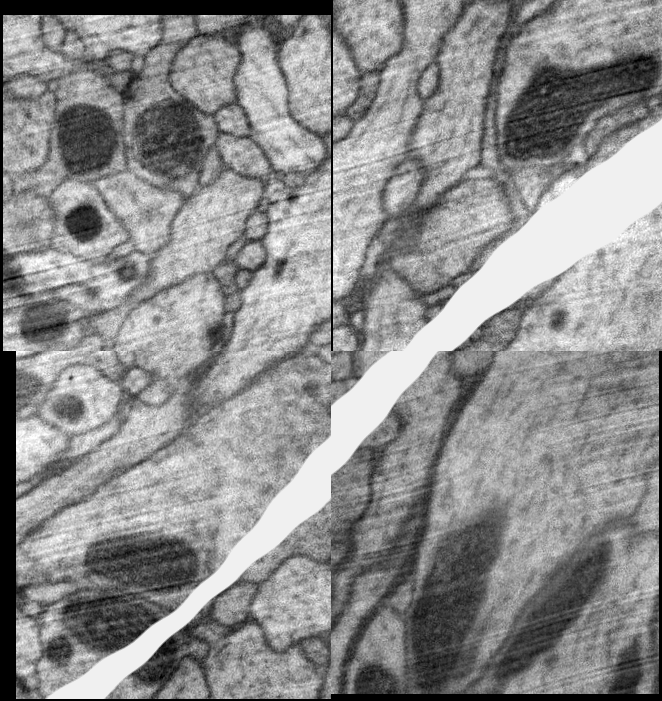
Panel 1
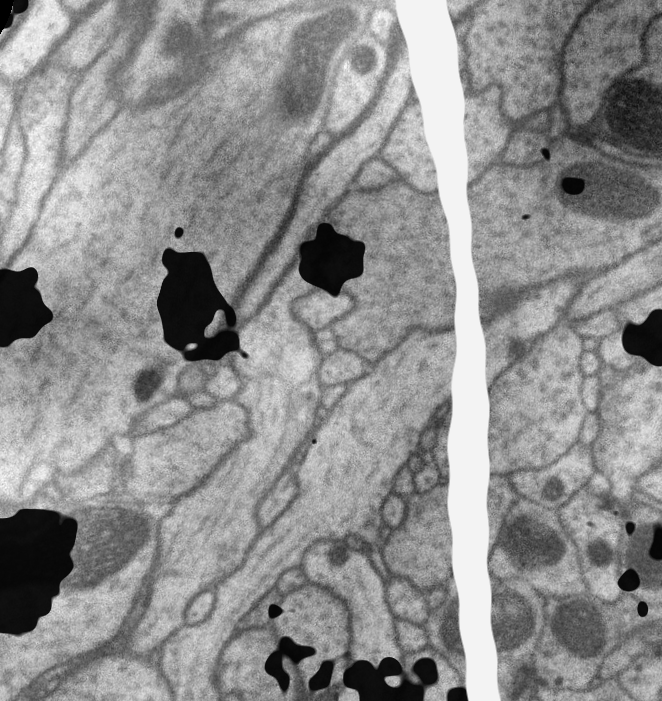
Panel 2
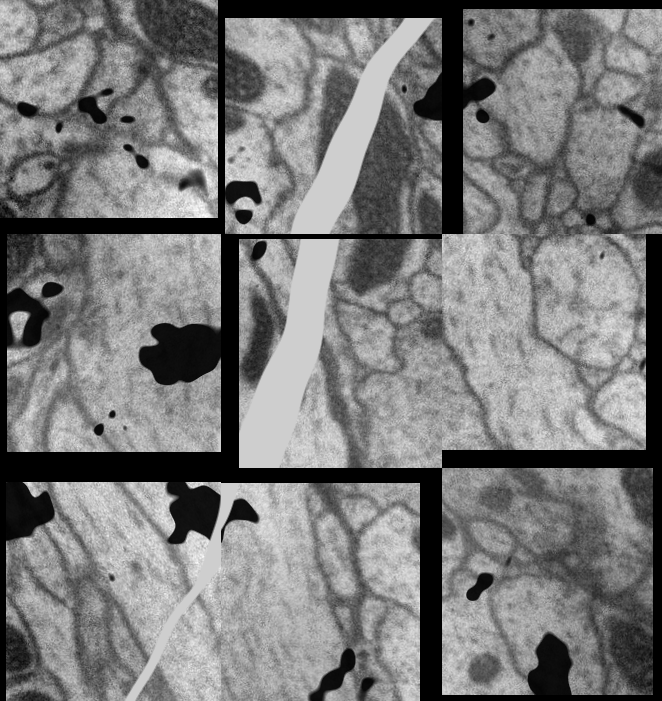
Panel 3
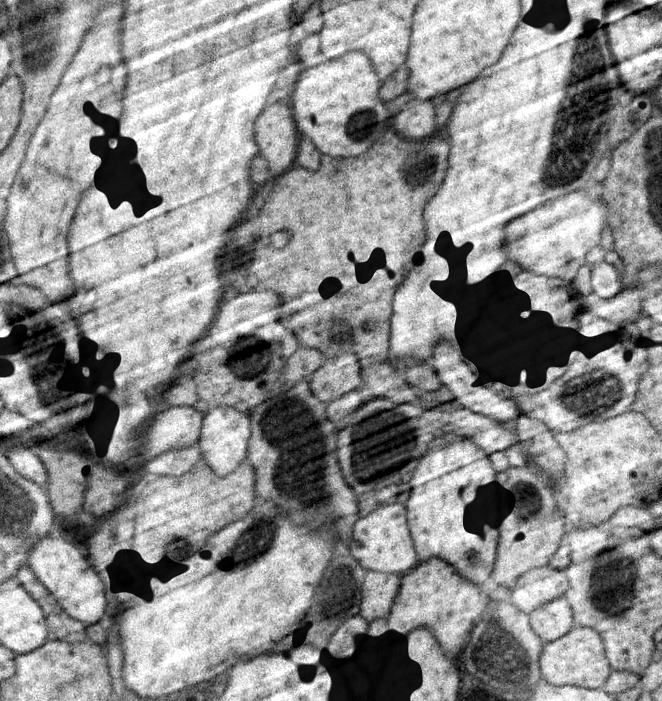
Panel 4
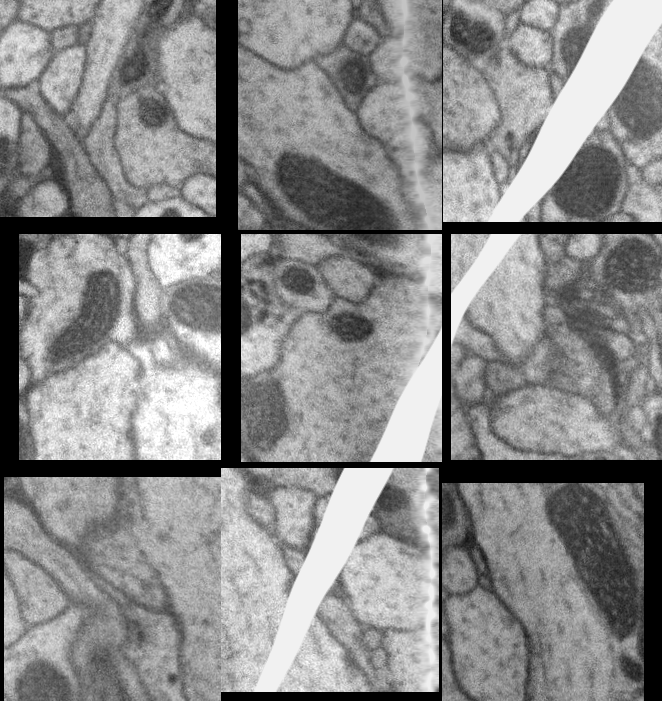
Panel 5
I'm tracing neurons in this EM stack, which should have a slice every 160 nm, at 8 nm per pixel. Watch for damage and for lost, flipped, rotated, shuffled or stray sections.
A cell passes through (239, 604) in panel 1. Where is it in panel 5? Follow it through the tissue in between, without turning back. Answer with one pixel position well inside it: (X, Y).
(457, 572)

